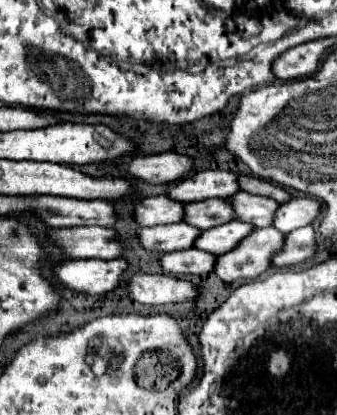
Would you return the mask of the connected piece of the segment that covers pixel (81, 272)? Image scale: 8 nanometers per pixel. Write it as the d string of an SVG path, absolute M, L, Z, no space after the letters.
M74 259L58 265L54 273L64 285L74 291L100 295L120 287L122 275L128 271L128 267L128 261L124 259Z

